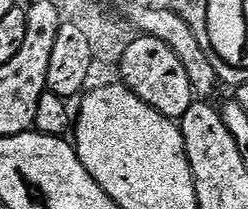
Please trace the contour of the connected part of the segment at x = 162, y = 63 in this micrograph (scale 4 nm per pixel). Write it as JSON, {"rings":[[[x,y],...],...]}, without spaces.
{"rings":[[[138,35],[130,39],[127,50],[123,54],[119,65],[121,71],[120,79],[126,88],[129,88],[143,102],[147,102],[159,114],[169,117],[170,120],[177,122],[193,103],[195,97],[191,78],[187,78],[187,70],[183,70],[183,62],[159,38]]]}

